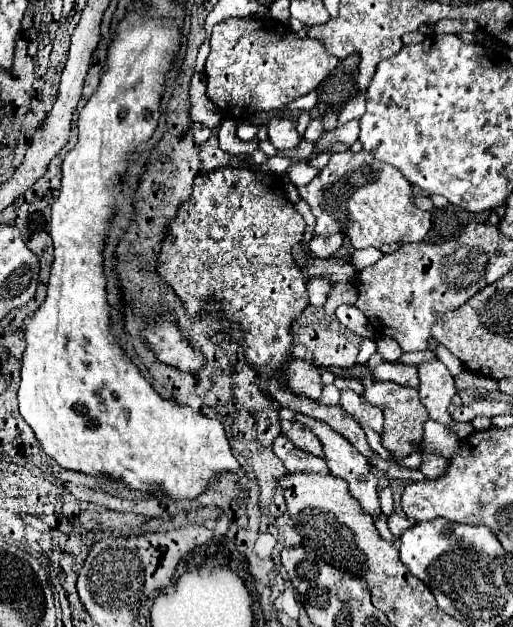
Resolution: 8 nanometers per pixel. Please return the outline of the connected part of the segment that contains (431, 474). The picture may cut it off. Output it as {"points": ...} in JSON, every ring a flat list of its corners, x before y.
{"points":[[424,454,424,462,420,466,420,470,428,476,428,478,438,478,446,472,446,466,448,466,448,460,442,458,442,456,436,456,436,454]]}

